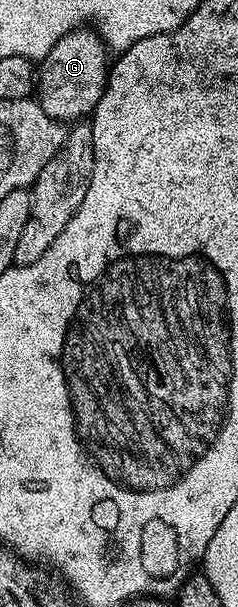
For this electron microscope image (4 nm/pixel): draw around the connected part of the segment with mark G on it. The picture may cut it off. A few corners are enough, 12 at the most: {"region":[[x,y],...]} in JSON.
{"region":[[90,27],[57,39],[35,99],[64,123],[93,113],[109,50]]}

